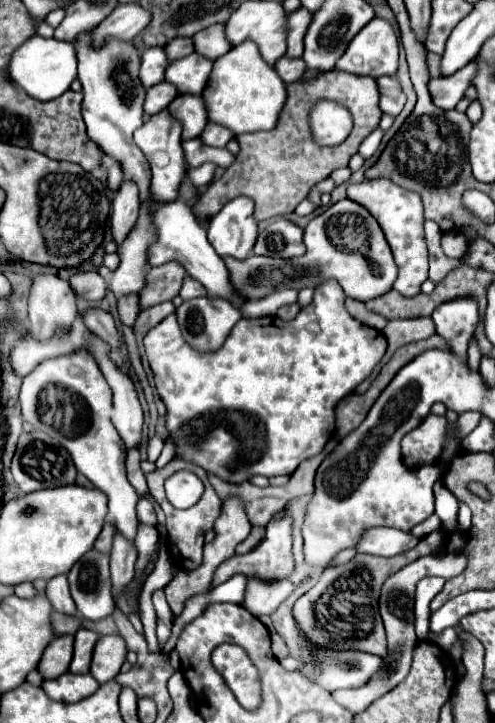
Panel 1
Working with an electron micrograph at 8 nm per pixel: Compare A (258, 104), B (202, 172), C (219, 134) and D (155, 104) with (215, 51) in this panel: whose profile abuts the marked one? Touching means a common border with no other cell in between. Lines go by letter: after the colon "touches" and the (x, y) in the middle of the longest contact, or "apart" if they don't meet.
A: touches (223, 54)
B: apart
C: apart
D: apart

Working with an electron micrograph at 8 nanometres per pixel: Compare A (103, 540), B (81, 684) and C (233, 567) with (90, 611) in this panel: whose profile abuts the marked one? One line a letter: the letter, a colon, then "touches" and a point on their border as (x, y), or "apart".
A: touches (100, 550)
B: apart
C: apart

